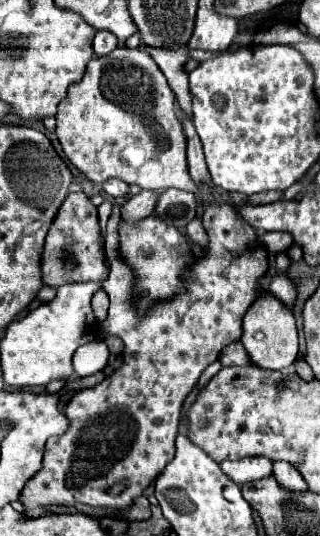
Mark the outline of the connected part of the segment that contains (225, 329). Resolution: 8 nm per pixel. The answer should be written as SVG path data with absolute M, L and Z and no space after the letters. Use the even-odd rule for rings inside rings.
M107 196L106 201L112 203L112 212L107 222L105 236L105 248L111 262L107 280L101 282L103 290L109 294L111 306L107 312L107 318L101 322L103 334L115 336L123 340L123 366L113 372L111 378L103 380L95 388L79 390L69 404L65 406L65 416L69 418L69 430L63 436L53 436L45 444L45 456L41 470L25 484L21 492L21 502L25 506L23 516L27 518L39 518L45 514L51 514L49 506L59 504L85 504L89 508L99 510L127 510L137 496L143 494L143 490L163 472L163 468L173 460L175 456L175 436L179 432L179 420L181 420L181 406L187 394L197 384L201 372L213 364L219 358L219 352L241 338L241 324L243 316L253 304L253 300L259 294L259 278L267 272L269 260L267 252L263 248L247 250L247 244L257 238L255 230L241 222L231 204L219 196L219 204L207 204L203 212L203 226L209 236L209 248L201 260L193 266L193 290L181 292L169 302L155 304L149 314L137 316L133 310L133 292L131 282L133 274L131 268L121 260L119 256L119 242L117 242L117 226L119 226L119 206L113 197ZM115 484L123 484L123 492L111 494L109 488Z

